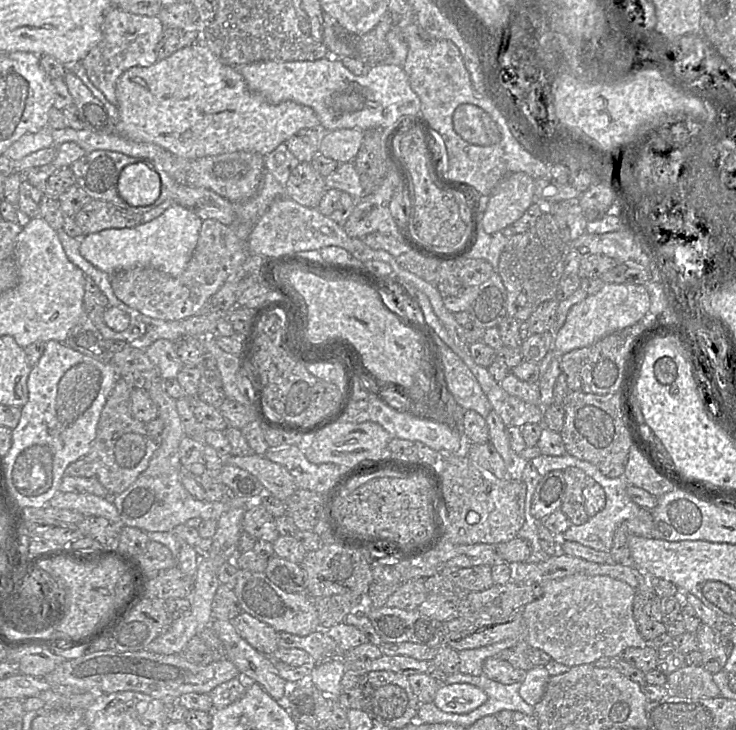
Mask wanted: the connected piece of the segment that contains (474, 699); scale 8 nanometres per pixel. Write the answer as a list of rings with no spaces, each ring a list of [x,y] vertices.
[[[458,683],[440,685],[433,703],[444,712],[465,714],[484,704],[487,699],[488,696],[482,689]]]

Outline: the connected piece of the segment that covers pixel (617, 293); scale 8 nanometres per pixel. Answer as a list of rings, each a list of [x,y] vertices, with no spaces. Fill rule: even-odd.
[[[604,283],[600,291],[587,295],[570,308],[563,326],[554,335],[554,356],[561,358],[574,349],[591,346],[609,334],[637,323],[647,314],[649,307],[650,296],[645,285]]]

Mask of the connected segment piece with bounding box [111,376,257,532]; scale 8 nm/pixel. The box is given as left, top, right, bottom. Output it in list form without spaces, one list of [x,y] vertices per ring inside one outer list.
[[[159,376],[147,388],[147,393],[157,407],[158,418],[164,423],[163,439],[152,455],[148,467],[126,490],[111,497],[119,513],[121,525],[135,527],[145,532],[171,532],[176,526],[186,524],[191,518],[218,520],[229,509],[238,507],[248,509],[254,501],[257,501],[235,496],[227,502],[195,499],[181,483],[182,465],[178,447],[185,433],[177,412],[176,399],[168,395],[164,388],[164,380]]]

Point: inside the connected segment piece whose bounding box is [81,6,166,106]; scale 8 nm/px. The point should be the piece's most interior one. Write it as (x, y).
(129, 40)

